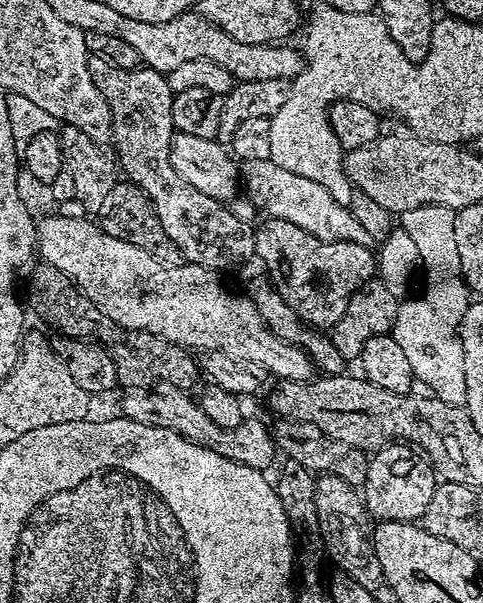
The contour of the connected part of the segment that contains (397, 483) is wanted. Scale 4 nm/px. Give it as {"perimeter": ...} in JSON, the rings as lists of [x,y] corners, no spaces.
{"perimeter":[[[411,444],[384,446],[374,455],[365,497],[372,518],[384,522],[415,522],[422,519],[437,489],[437,470],[430,458]]]}

